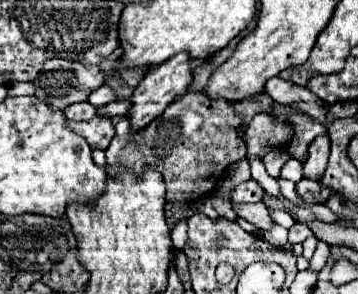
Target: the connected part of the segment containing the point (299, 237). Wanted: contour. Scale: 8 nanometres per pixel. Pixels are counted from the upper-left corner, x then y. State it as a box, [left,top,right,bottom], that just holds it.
[289,223,313,243]

